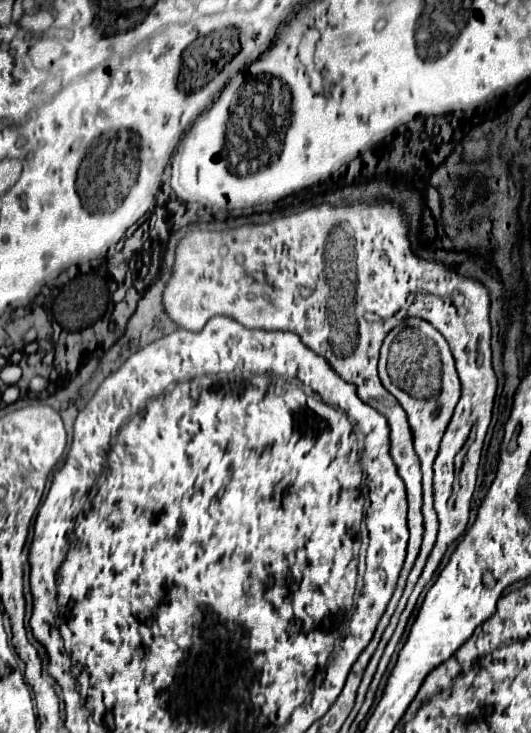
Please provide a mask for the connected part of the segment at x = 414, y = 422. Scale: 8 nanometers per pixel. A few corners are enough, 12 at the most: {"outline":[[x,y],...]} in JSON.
{"outline":[[408,318],[384,340],[384,388],[402,404],[434,510],[434,460],[460,400],[446,338]]}

